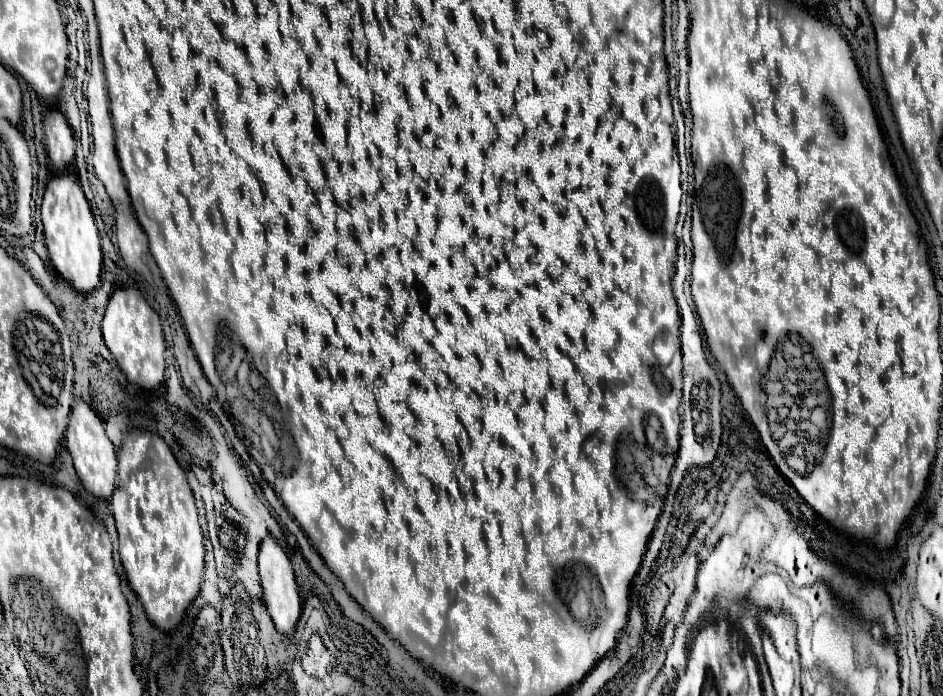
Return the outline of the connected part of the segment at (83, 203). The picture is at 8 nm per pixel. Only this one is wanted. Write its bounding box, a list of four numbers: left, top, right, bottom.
[42,175,102,295]

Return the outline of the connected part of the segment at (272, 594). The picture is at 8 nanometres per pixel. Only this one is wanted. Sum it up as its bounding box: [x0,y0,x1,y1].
[258,535,302,635]

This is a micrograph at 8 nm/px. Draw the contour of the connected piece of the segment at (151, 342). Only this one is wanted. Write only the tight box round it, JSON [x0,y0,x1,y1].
[102,289,166,389]

